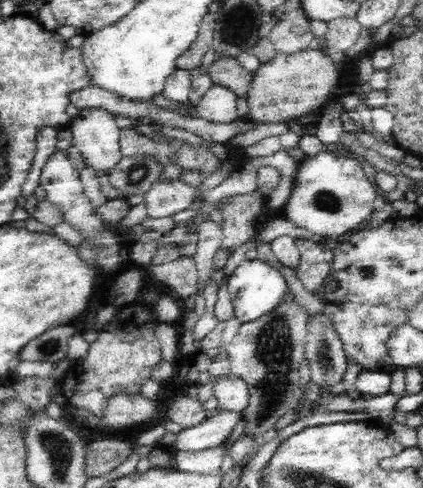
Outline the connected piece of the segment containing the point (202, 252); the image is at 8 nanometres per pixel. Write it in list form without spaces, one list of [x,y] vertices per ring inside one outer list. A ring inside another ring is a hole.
[[[203,220],[198,226],[198,244],[194,259],[197,267],[197,291],[198,296],[202,295],[209,271],[211,270],[212,258],[217,252],[218,246],[222,240],[221,228],[217,223],[209,220]]]

